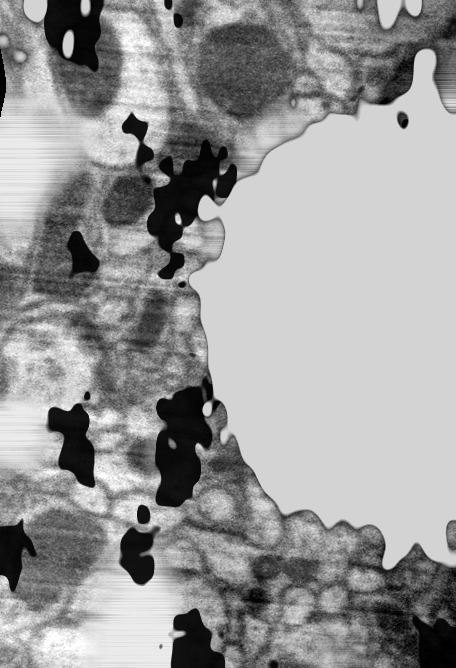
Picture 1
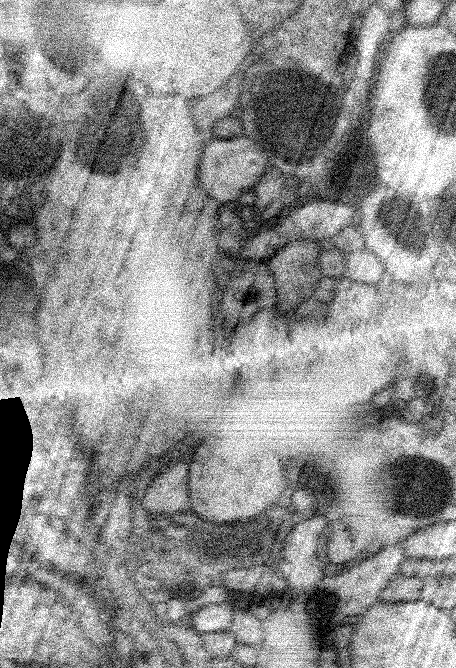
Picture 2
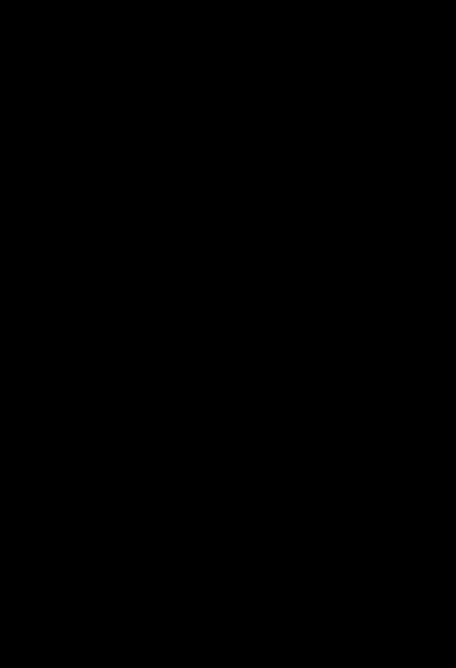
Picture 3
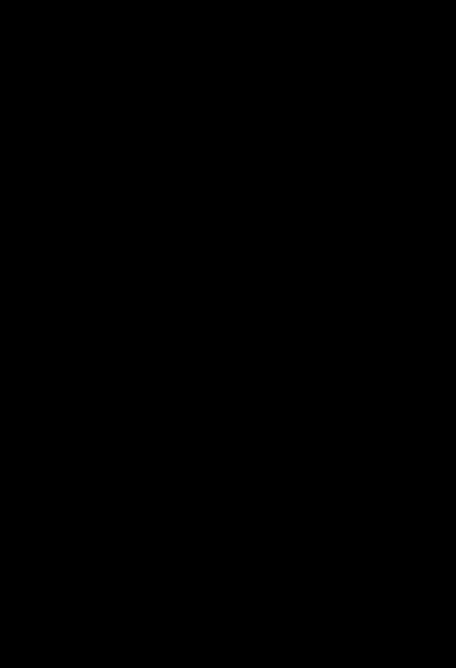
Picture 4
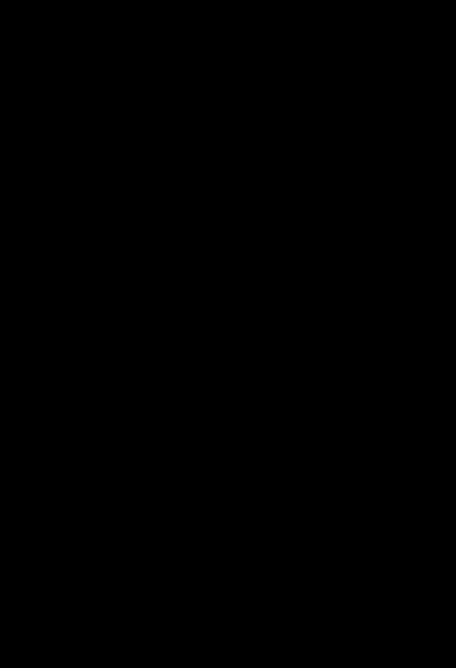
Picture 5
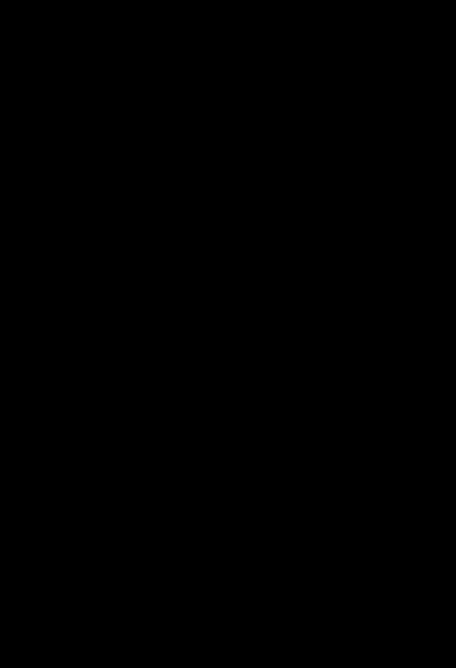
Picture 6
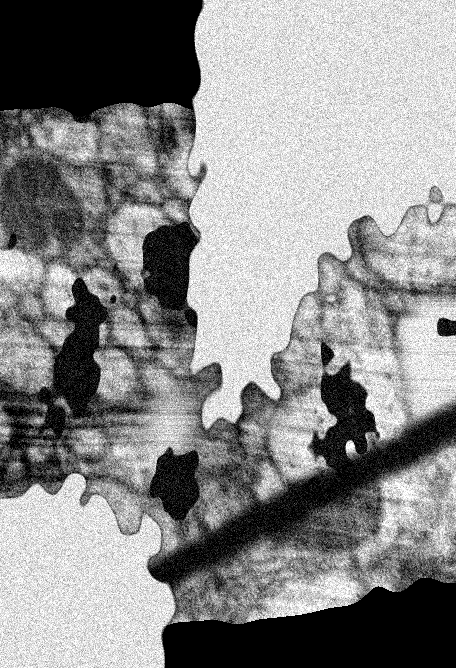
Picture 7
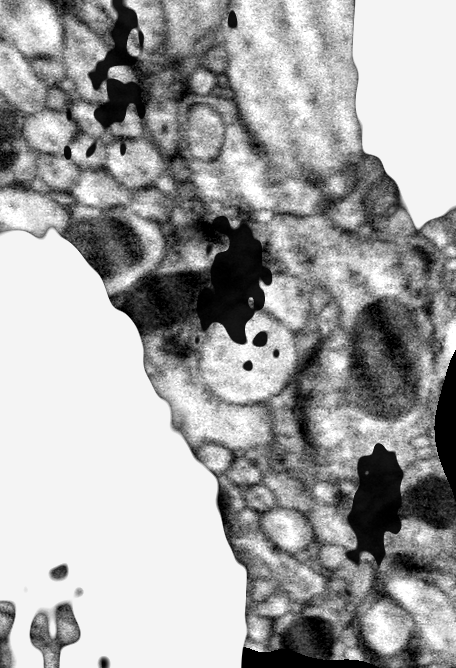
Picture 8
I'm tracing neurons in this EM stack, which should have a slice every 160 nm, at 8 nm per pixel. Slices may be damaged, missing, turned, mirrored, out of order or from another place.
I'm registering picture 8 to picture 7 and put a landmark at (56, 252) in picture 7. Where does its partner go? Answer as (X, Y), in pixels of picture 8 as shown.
(26, 146)

